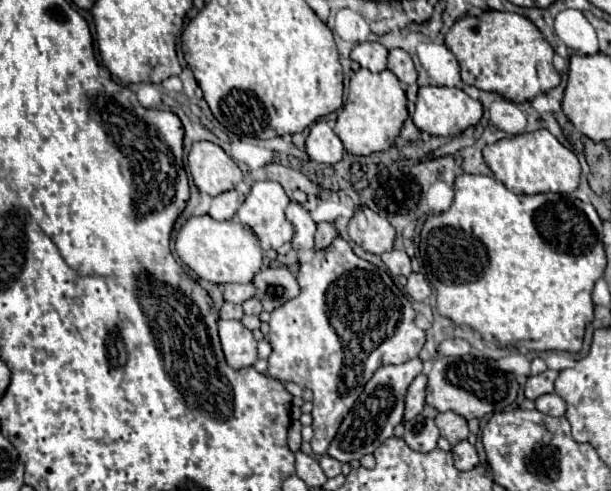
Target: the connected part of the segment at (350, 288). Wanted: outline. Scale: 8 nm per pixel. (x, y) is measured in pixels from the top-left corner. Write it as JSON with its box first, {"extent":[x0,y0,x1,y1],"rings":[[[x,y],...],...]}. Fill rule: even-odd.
{"extent":[267,237,425,455],"rings":[[[337,237],[329,247],[315,251],[315,257],[309,263],[301,263],[297,281],[301,285],[301,295],[271,313],[271,331],[267,333],[267,341],[273,347],[269,355],[269,375],[279,381],[295,381],[303,389],[313,391],[311,427],[315,435],[311,447],[313,453],[323,455],[375,369],[385,363],[405,363],[417,357],[425,345],[425,331],[417,327],[417,313],[411,307],[411,301],[391,281],[391,277],[369,261],[357,257],[351,245],[341,237]]]}

